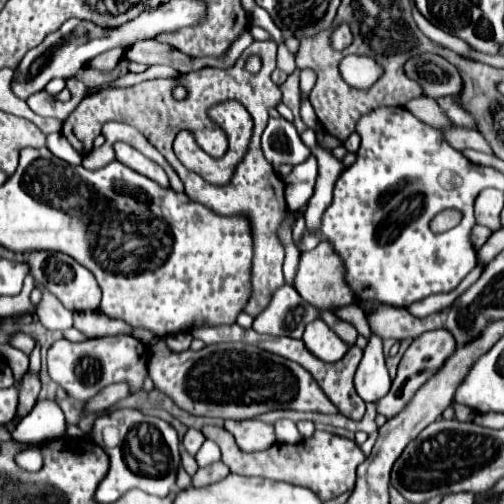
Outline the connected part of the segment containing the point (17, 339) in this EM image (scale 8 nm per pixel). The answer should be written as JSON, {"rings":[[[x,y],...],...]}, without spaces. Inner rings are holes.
{"rings":[[[15,331],[11,337],[9,337],[9,345],[11,347],[17,347],[17,349],[21,349],[23,353],[31,353],[33,351],[33,347],[35,347],[35,341],[33,341],[33,337],[29,335],[29,333],[25,333],[25,331]]]}

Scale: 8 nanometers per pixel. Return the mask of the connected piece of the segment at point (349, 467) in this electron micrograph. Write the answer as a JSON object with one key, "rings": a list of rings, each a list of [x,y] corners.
{"rings":[[[205,425],[201,433],[207,439],[213,439],[221,447],[221,459],[231,469],[231,473],[247,475],[247,477],[265,477],[273,481],[285,481],[291,485],[301,485],[311,489],[319,499],[329,501],[333,497],[339,497],[345,491],[351,491],[355,487],[355,471],[365,461],[365,453],[361,447],[347,439],[339,437],[327,431],[315,431],[309,439],[303,439],[299,443],[273,443],[265,451],[257,453],[245,453],[237,447],[233,435],[225,427]]]}

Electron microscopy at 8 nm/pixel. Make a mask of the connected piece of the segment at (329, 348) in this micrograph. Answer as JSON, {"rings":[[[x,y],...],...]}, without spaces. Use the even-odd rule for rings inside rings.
{"rings":[[[315,319],[309,323],[309,327],[305,327],[303,333],[303,341],[307,345],[307,349],[317,355],[321,361],[325,363],[335,363],[337,359],[341,359],[345,355],[345,351],[349,349],[347,343],[343,343],[327,325],[323,319]]]}

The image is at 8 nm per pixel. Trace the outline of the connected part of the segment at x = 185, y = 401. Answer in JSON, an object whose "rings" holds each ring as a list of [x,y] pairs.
{"rings":[[[159,339],[149,349],[147,365],[155,387],[193,415],[251,419],[271,409],[337,413],[317,381],[299,363],[247,343],[219,343],[201,351],[187,349],[177,353],[167,347],[165,339]]]}

